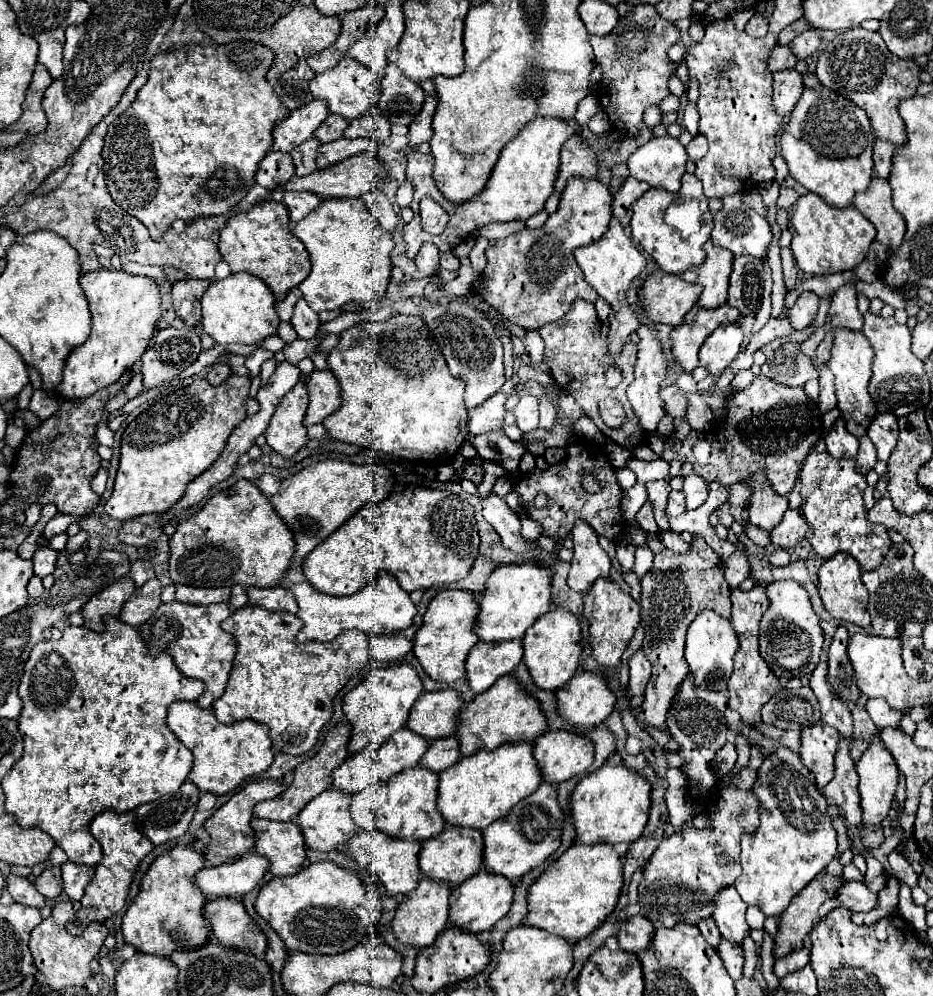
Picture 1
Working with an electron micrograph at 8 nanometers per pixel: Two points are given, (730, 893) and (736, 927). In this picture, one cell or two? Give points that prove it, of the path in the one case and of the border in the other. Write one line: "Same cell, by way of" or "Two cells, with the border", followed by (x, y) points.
Same cell, by way of (728, 920)

